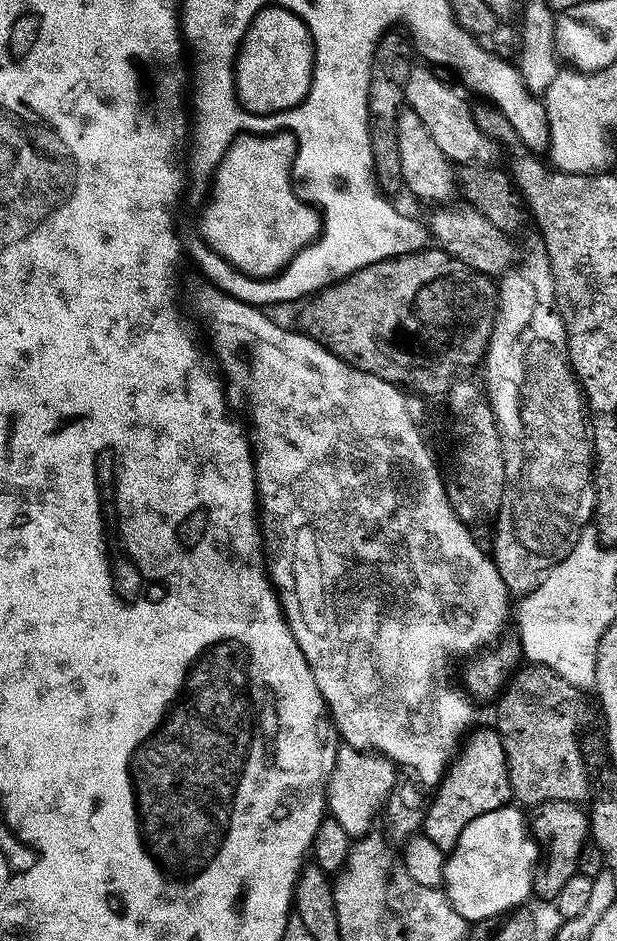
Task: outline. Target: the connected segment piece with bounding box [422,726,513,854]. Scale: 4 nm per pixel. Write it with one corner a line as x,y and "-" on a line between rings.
490,726
474,732
467,737
468,742
466,740
463,743
457,756
449,763
448,771
437,787
438,796
425,811
422,834
445,854
452,851
458,836
469,822
490,810
507,805
513,799
499,734

